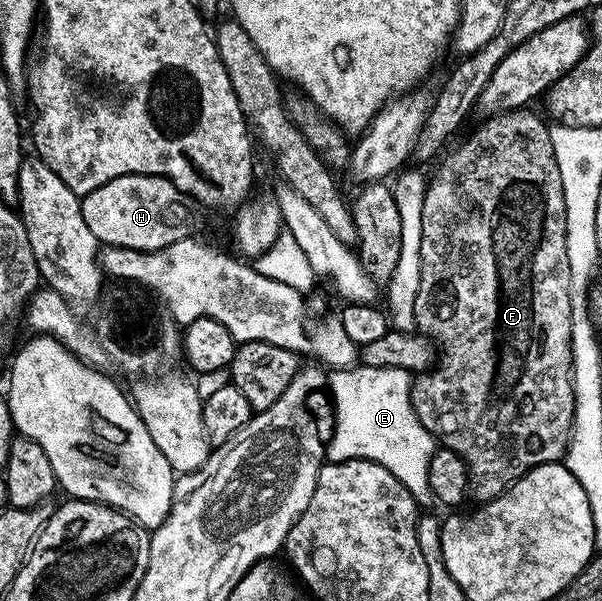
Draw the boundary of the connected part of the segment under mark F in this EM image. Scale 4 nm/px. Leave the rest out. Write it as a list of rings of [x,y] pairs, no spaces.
[[[530,108],[508,109],[506,113],[497,113],[494,117],[480,120],[479,126],[468,135],[467,141],[463,141],[451,154],[438,162],[439,170],[435,173],[435,178],[431,177],[427,182],[425,191],[424,206],[421,212],[421,287],[417,287],[417,307],[415,308],[415,327],[418,332],[425,337],[430,337],[436,346],[441,350],[438,354],[434,366],[426,373],[418,374],[411,383],[411,402],[415,408],[415,414],[421,423],[430,431],[432,437],[442,439],[443,436],[451,437],[445,441],[446,448],[457,451],[463,456],[463,461],[467,465],[467,475],[469,478],[469,489],[475,493],[476,502],[486,503],[492,501],[494,497],[500,497],[507,491],[509,486],[519,477],[524,477],[534,465],[544,465],[550,461],[562,462],[567,456],[567,447],[571,443],[571,431],[575,427],[575,383],[573,380],[573,366],[571,363],[571,293],[573,286],[571,283],[571,268],[569,267],[569,251],[567,250],[567,224],[565,223],[565,195],[561,187],[561,171],[557,167],[557,155],[553,151],[553,139],[548,122],[543,122],[535,113],[530,113]]]

